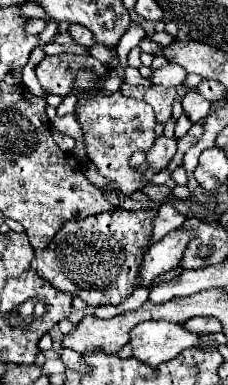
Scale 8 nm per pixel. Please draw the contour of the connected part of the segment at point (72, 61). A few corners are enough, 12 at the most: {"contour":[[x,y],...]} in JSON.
{"contour":[[46,55],[36,67],[44,93],[72,93],[76,71],[108,75],[94,57]]}

